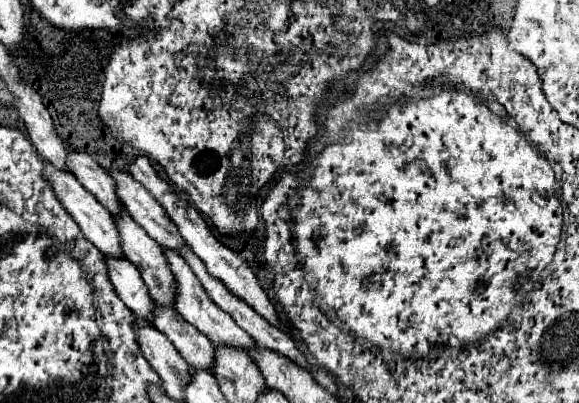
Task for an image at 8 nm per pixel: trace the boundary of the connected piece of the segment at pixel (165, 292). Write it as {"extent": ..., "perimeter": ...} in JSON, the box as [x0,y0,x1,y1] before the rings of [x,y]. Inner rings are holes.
{"extent":[112,209,174,305],"perimeter":[[[122,209],[118,215],[112,215],[114,217],[114,225],[118,229],[118,239],[120,239],[120,247],[126,255],[126,259],[130,259],[140,275],[142,275],[142,281],[146,283],[148,291],[150,291],[150,297],[160,303],[160,305],[172,305],[172,297],[174,297],[174,275],[170,273],[168,269],[168,263],[164,259],[164,253],[162,253],[162,247],[130,217],[130,213],[126,209]]]}

